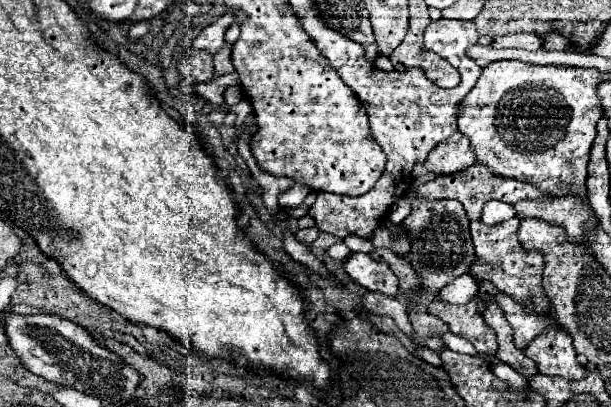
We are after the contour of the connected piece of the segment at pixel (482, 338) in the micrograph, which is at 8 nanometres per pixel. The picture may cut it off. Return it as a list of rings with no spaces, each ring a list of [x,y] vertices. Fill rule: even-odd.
[[[475,295],[465,305],[451,305],[435,297],[429,303],[427,313],[443,319],[449,325],[451,333],[467,339],[477,349],[477,353],[483,353],[487,357],[497,353],[497,335],[485,327],[485,319],[479,315],[479,295]]]

